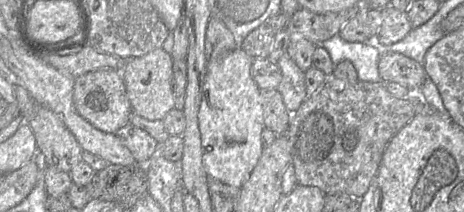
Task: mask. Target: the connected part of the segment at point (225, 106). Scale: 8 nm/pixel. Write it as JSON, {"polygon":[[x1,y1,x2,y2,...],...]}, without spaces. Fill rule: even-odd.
{"polygon":[[237,46,221,60,208,62,198,109,205,172,208,176,239,189,248,180,263,151,261,136,265,126,262,91,251,75,253,60]]}

